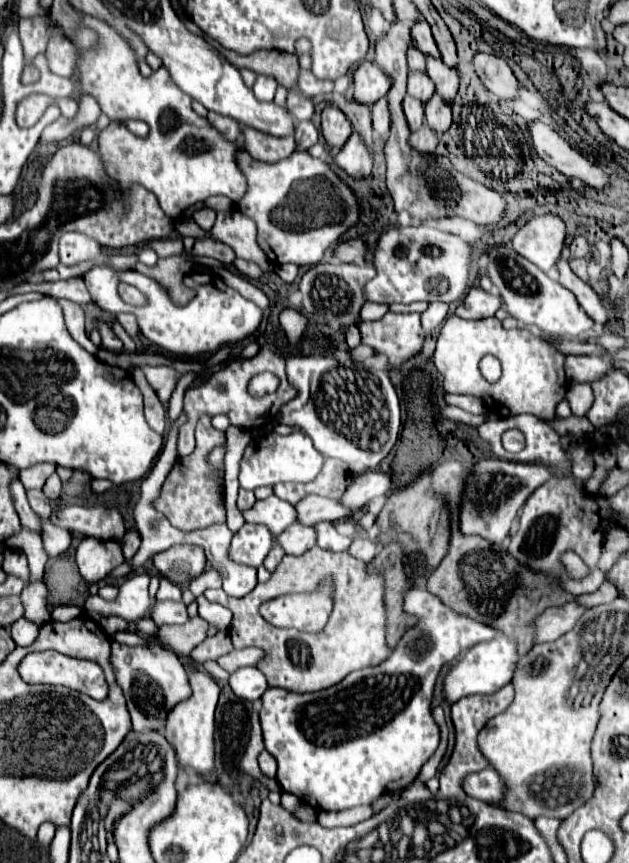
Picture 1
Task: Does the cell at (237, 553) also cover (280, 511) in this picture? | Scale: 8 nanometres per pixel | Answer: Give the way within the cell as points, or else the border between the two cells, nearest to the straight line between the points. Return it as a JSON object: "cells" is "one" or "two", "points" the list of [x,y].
{"cells":"two","points":[[245,523],[266,525],[275,537]]}

